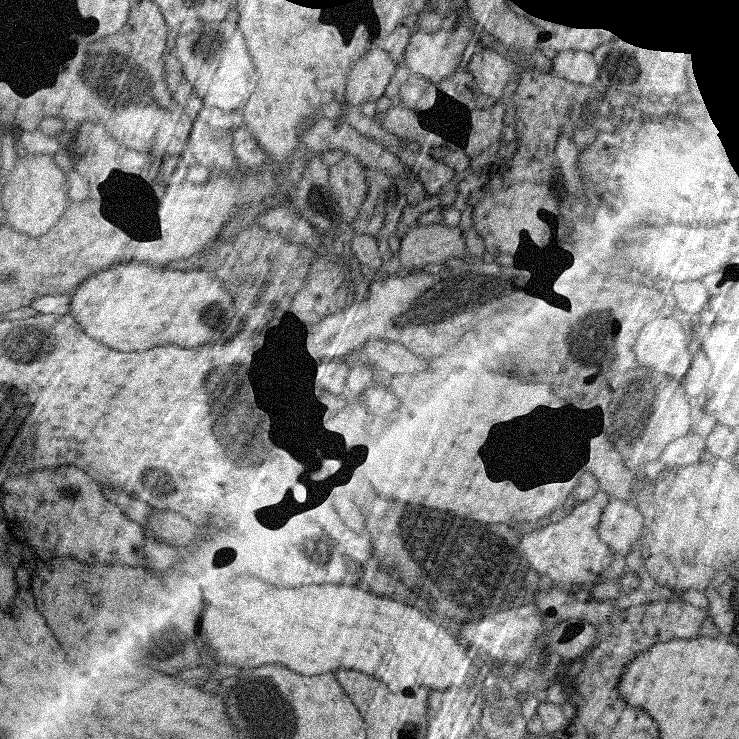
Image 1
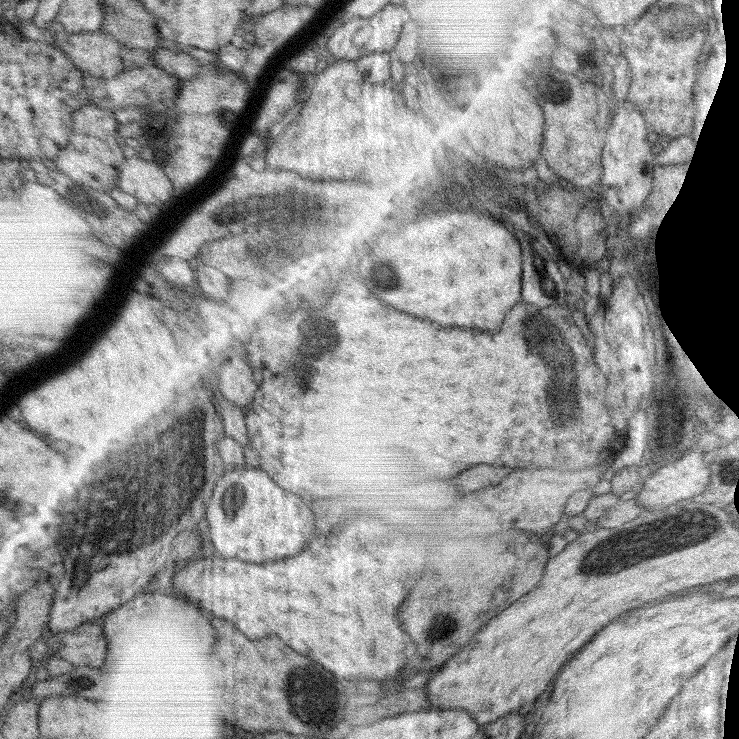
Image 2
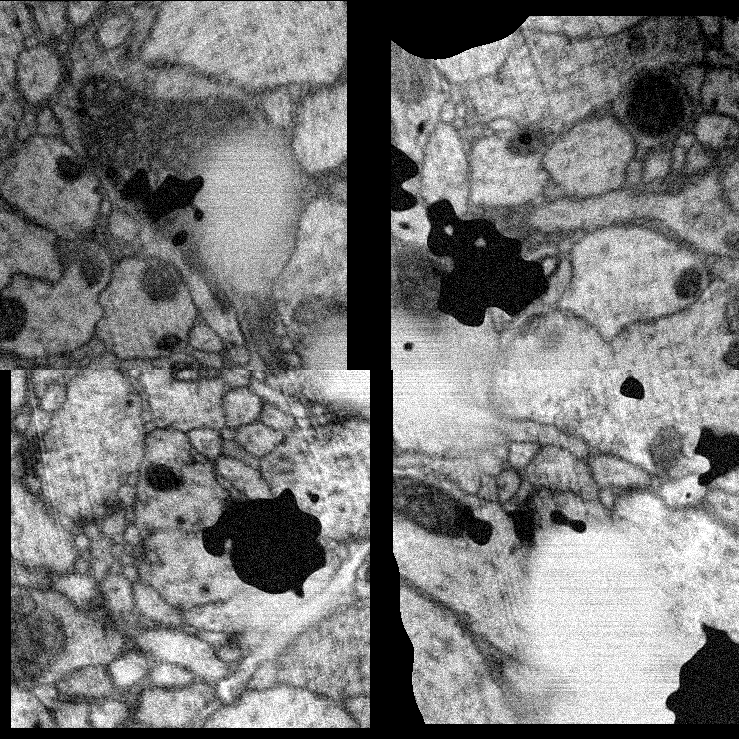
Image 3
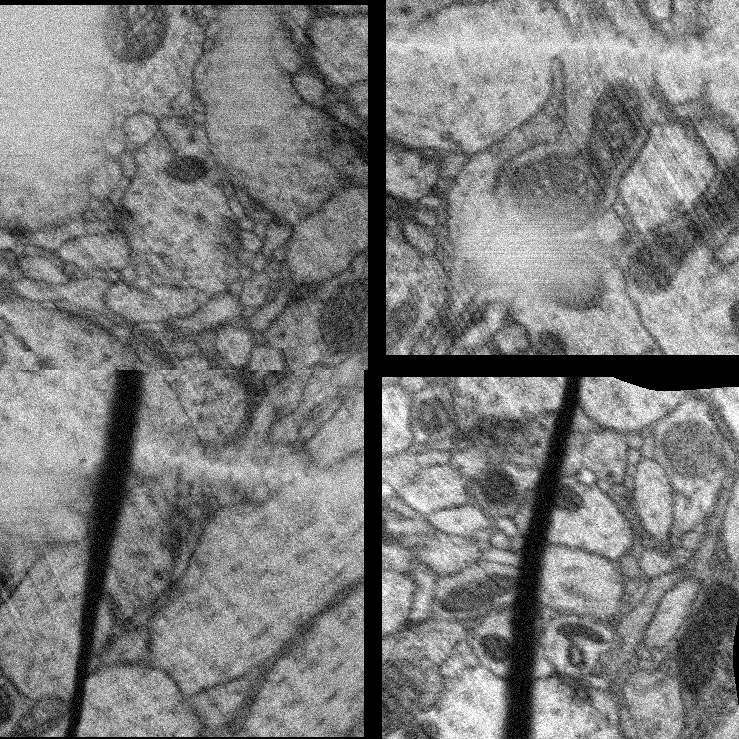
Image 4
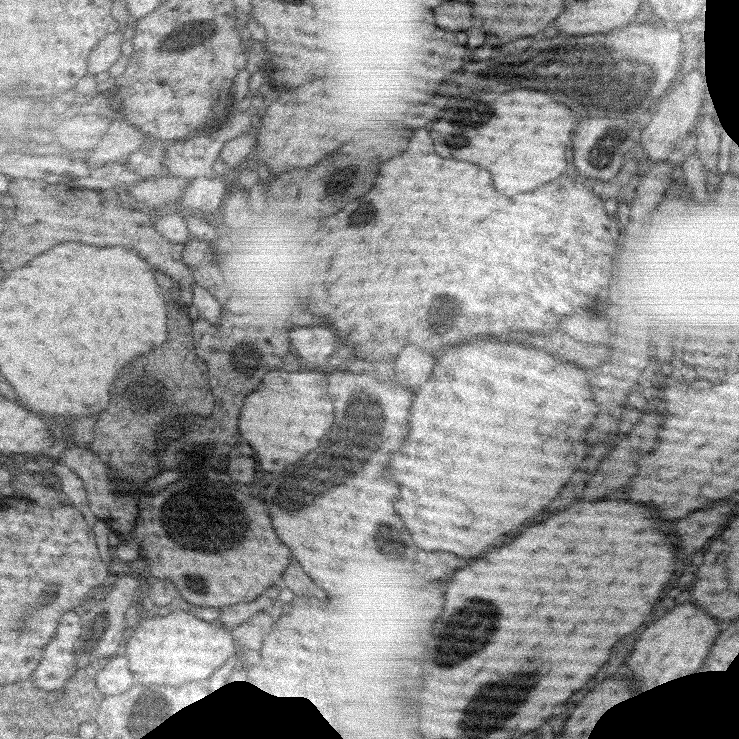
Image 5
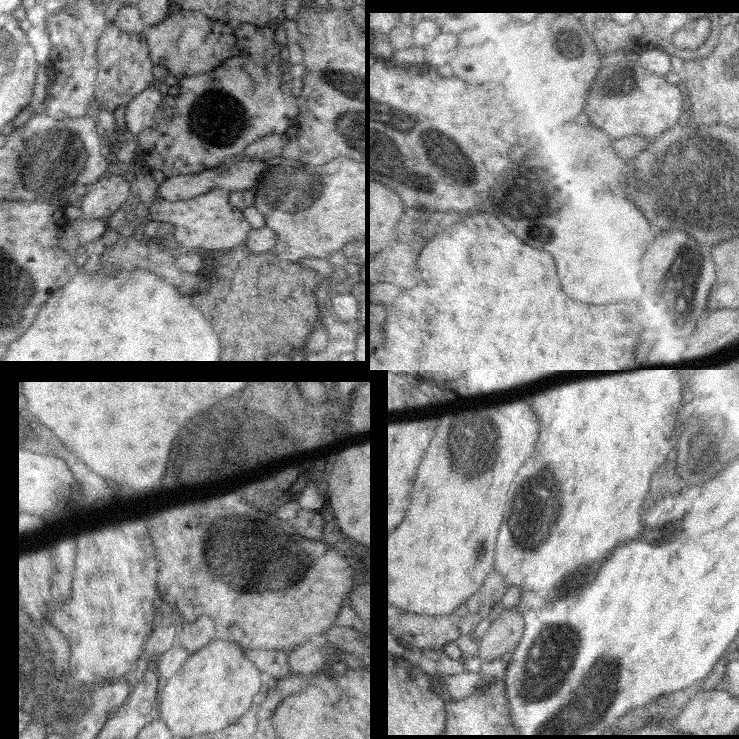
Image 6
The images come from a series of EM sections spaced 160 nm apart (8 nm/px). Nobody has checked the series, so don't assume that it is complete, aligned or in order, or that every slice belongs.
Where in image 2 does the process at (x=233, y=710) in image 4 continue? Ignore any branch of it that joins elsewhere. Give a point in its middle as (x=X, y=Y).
(x=505, y=732)

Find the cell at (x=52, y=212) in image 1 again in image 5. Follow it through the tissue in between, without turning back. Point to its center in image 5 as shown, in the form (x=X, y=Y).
(x=514, y=0)

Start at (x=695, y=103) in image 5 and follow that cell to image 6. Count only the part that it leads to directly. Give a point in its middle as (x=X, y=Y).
(x=735, y=286)

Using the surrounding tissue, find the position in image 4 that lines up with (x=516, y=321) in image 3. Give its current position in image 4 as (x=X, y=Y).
(x=607, y=690)

